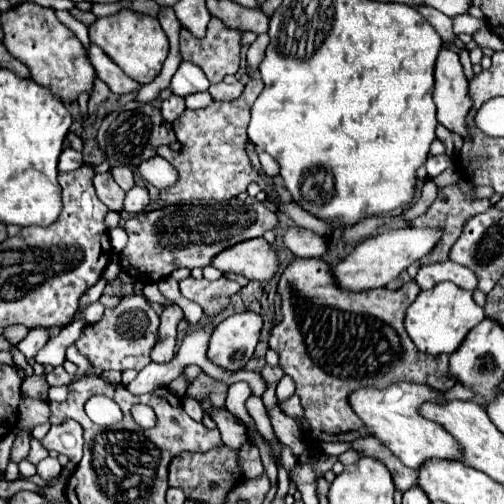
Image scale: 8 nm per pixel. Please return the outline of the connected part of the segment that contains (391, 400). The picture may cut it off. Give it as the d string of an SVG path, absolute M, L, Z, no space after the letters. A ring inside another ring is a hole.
M391 384L389 388L377 390L377 388L359 388L351 396L351 408L357 412L357 416L369 426L373 436L381 440L405 466L419 470L429 460L463 460L461 446L457 440L439 424L433 420L427 420L419 414L421 404L435 402L443 404L445 396L439 396L427 386L421 384Z

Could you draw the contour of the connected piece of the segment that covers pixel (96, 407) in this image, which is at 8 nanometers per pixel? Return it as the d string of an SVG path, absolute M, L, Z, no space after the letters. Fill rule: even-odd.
M103 395L91 396L85 404L85 412L99 426L117 424L123 418L120 407L112 399Z

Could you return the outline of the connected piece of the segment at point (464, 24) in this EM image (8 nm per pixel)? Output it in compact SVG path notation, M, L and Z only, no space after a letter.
M465 14L465 16L455 16L453 18L453 26L455 26L457 34L463 34L463 32L473 34L473 32L477 32L483 26L483 22L477 20L477 18L473 18L471 14Z

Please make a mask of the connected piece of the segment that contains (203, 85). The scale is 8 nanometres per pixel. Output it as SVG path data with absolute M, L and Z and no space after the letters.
M187 60L181 62L179 70L175 72L175 76L171 78L171 84L169 84L171 94L181 96L181 98L195 94L195 92L205 92L207 88L209 88L209 82L205 80L205 74L201 72L201 68L193 66Z

